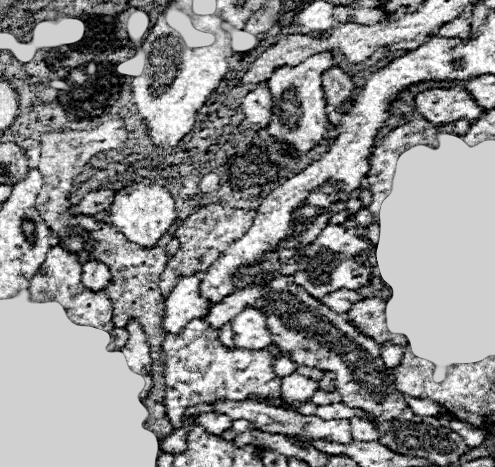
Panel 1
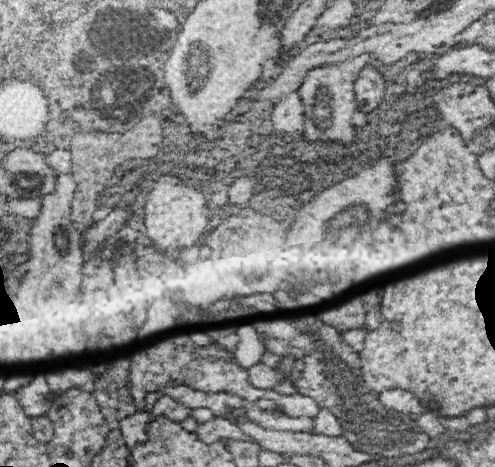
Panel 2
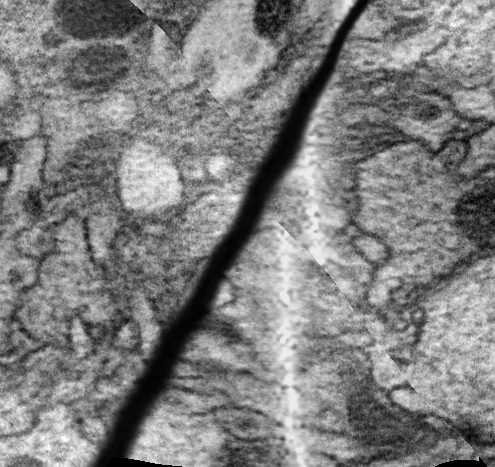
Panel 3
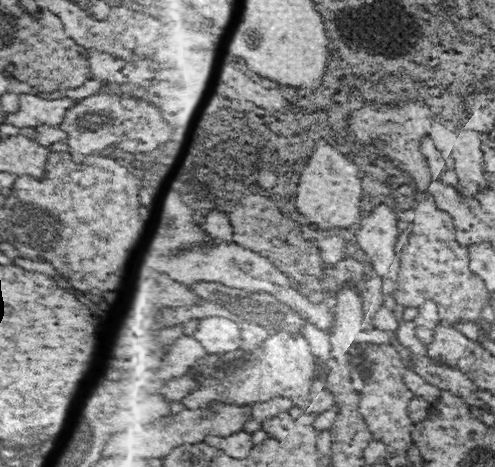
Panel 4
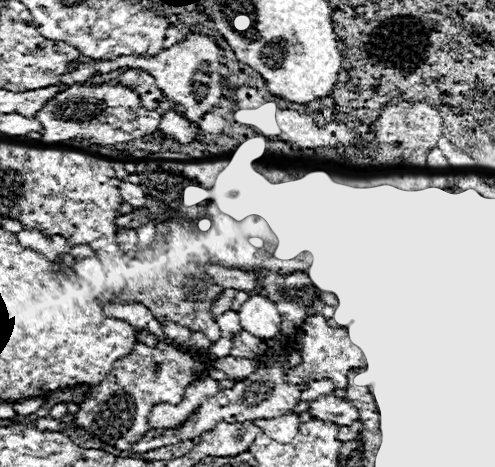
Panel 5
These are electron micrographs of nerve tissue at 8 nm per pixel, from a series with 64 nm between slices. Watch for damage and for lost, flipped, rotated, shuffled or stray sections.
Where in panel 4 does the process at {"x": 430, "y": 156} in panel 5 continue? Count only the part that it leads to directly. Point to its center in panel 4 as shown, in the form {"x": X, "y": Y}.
{"x": 464, "y": 146}

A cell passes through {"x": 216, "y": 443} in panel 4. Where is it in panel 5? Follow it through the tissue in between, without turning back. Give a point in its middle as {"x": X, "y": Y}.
{"x": 283, "y": 429}

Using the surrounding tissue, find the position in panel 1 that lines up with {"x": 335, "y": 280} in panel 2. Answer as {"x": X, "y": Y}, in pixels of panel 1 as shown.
{"x": 358, "y": 257}

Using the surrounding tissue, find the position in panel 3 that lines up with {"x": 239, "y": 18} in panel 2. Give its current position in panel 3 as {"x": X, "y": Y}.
{"x": 240, "y": 27}

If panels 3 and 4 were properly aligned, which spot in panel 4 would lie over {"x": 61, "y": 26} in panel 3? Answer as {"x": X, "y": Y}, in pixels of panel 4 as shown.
{"x": 411, "y": 47}

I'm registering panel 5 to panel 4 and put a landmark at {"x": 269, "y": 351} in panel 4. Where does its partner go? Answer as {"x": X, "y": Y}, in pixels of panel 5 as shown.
{"x": 307, "y": 334}

